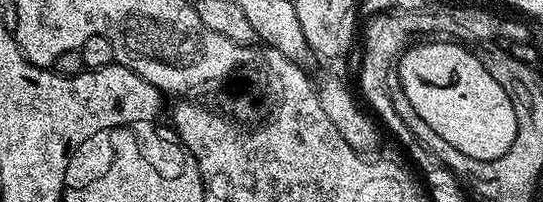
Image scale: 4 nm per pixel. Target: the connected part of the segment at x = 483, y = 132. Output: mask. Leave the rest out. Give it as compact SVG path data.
M440 41L438 63L408 63L403 69L405 87L408 95L412 95L412 103L416 103L416 111L432 123L432 131L444 136L450 145L456 146L465 155L478 161L494 161L510 149L515 137L510 134L510 108L508 99L503 99L502 92L494 89L494 84L486 81L481 70L482 59L479 54L471 55L464 47L450 41Z

